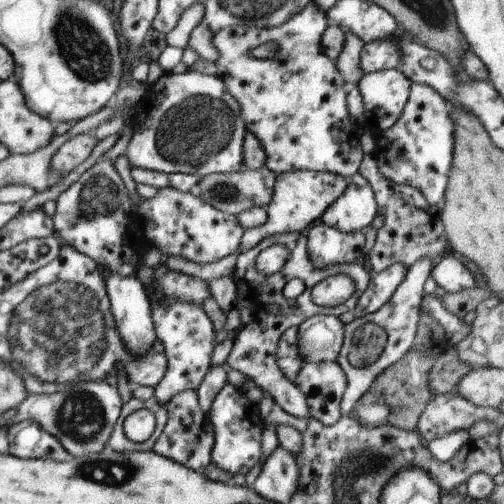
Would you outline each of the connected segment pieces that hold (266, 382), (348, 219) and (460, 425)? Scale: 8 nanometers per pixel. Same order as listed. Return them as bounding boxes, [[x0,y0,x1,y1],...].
[[230,233,369,418],[320,171,376,234],[415,390,500,443]]

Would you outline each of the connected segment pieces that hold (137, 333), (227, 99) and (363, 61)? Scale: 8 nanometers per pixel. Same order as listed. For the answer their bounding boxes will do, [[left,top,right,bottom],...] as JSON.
[[102,268,159,356],[125,72,248,177],[359,38,401,74]]

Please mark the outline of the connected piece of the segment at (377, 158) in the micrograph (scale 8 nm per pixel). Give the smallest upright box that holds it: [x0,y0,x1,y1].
[370,83,455,205]

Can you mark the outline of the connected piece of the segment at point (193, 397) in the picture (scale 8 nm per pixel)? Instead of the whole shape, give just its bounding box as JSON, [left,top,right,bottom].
[154,390,217,471]

